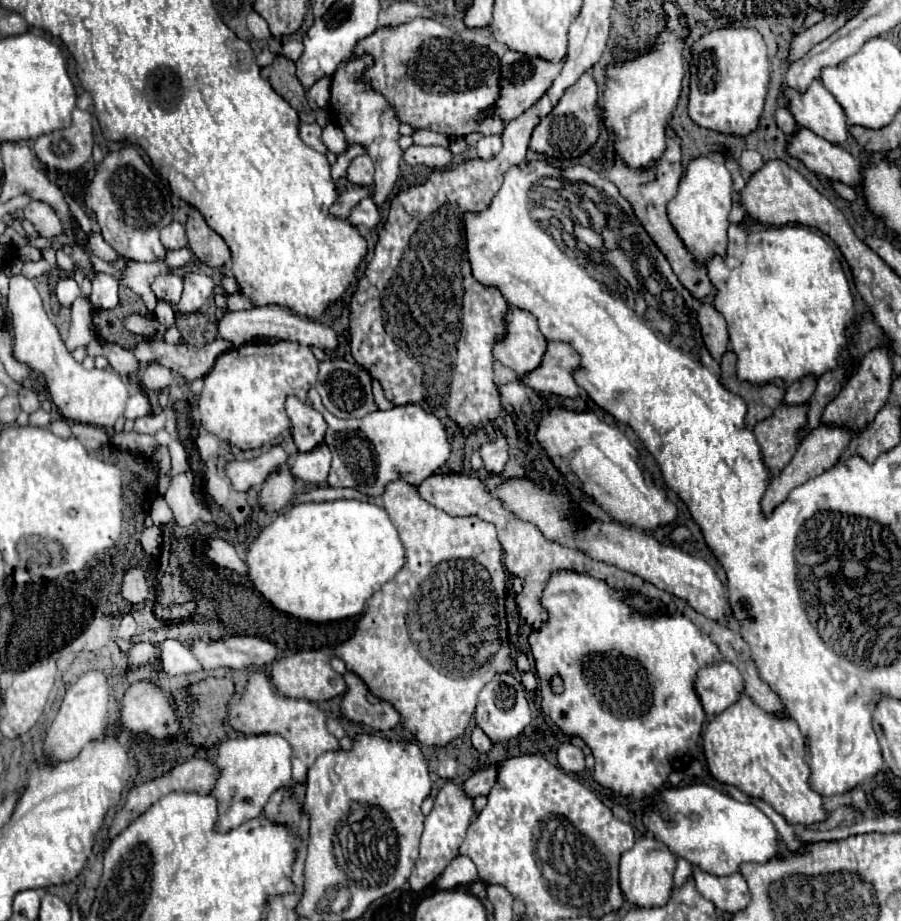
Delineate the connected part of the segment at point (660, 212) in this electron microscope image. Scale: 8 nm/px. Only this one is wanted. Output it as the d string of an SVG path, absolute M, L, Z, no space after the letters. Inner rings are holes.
M667 130L667 150L663 152L661 160L647 168L647 170L631 170L627 168L619 158L615 158L613 166L607 170L607 178L619 188L621 196L625 200L631 202L635 216L639 218L639 222L643 224L643 228L647 230L647 234L653 238L653 242L657 244L657 248L665 254L665 258L669 260L673 272L677 274L679 282L691 292L693 298L703 300L705 296L709 296L713 292L713 284L709 280L707 268L705 264L701 264L699 260L693 258L693 254L687 250L687 246L683 244L683 240L679 238L677 230L673 228L673 224L667 218L667 202L675 196L681 174L683 174L683 166L681 166L681 148L679 148L679 138L673 134L673 130Z

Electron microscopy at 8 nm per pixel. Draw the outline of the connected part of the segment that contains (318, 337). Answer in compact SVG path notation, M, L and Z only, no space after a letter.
M263 306L263 308L251 308L243 312L225 312L223 318L217 320L217 336L223 340L233 342L233 346L249 344L255 338L269 338L269 340L289 340L299 342L303 346L317 346L321 350L337 350L339 348L339 336L333 328L323 326L313 320L305 320L291 310L283 306Z

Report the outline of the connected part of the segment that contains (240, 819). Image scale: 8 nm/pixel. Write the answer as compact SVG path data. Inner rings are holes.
M277 734L239 736L221 742L215 766L219 768L219 778L215 788L209 792L217 798L219 816L215 830L231 832L247 820L259 818L269 796L291 782L291 746Z

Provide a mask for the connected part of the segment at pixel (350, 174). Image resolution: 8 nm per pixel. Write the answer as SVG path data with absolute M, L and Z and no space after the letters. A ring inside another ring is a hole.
M367 154L357 156L357 158L349 164L349 168L347 168L347 178L349 178L353 184L359 184L359 186L371 186L373 180L375 180L373 160L371 160Z

